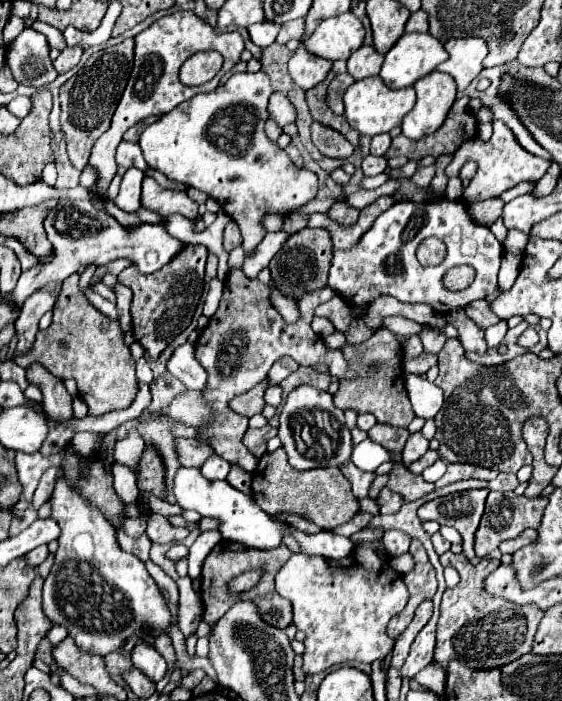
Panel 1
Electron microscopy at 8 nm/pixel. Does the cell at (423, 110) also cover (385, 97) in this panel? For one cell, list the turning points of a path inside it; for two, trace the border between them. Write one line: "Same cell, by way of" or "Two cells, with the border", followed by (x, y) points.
Two cells, with the border (402, 127), (402, 121), (404, 120), (404, 117), (413, 109), (413, 106), (415, 106), (416, 92), (413, 87)

